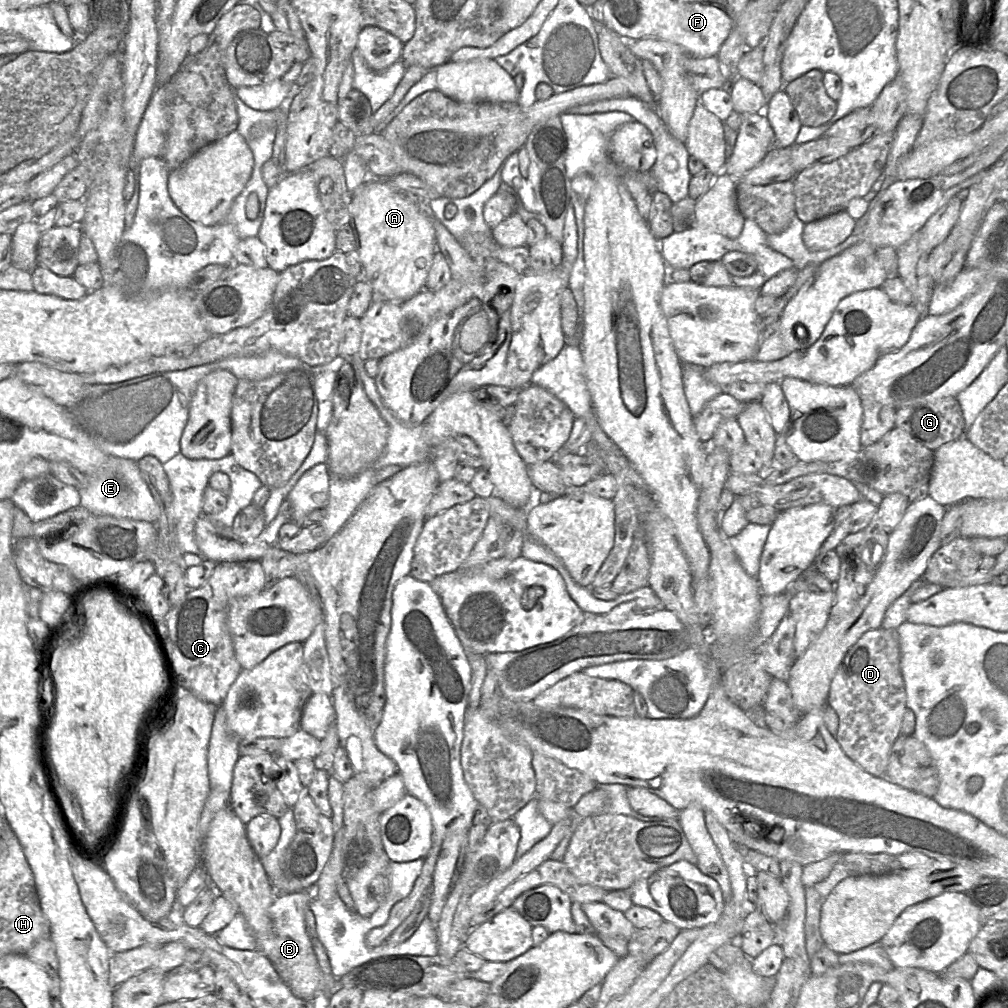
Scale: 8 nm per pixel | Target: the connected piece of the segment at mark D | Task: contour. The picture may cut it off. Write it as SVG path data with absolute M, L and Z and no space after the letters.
M879 627L877 629L868 631L864 633L858 639L858 641L848 650L845 657L841 661L830 683L830 690L827 697L826 706L833 709L839 717L839 728L835 736L837 742L839 743L839 745L841 746L845 754L852 761L854 761L866 772L876 777L886 777L889 752L893 743L901 735L900 728L902 724L902 719L903 719L904 712L907 709L906 690L904 686L903 676L901 673L900 661L901 661L901 652L900 652L899 640L897 637L896 630Z

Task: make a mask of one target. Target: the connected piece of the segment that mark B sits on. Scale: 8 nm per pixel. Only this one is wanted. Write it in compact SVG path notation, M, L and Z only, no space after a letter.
M316 883L310 887L308 890L279 893L275 897L269 908L274 935L264 942L264 949L260 951L269 958L280 978L296 997L314 1002L321 993L321 971L305 927L305 910L318 893Z

